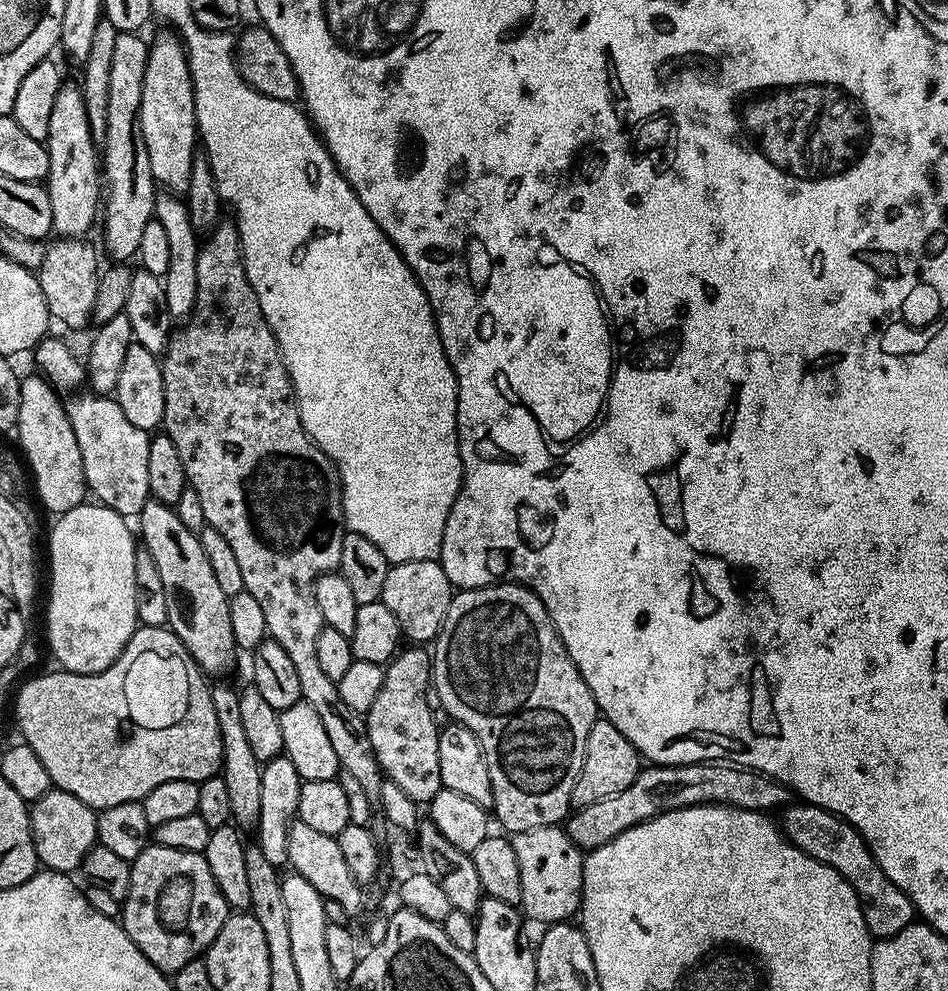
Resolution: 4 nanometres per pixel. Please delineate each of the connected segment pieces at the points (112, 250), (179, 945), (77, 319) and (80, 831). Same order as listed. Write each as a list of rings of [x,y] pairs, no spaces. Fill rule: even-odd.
[[[121,32],[117,33],[113,49],[113,65],[110,66],[110,98],[107,100],[107,130],[105,132],[105,139],[102,144],[102,180],[106,185],[106,199],[102,204],[102,224],[104,220],[104,244],[108,247],[108,252],[116,262],[131,261],[131,256],[135,257],[140,251],[140,243],[142,242],[142,230],[146,230],[146,222],[153,219],[154,209],[156,206],[156,198],[158,195],[158,185],[152,178],[152,171],[150,170],[150,158],[146,154],[146,142],[142,138],[141,124],[140,124],[140,108],[142,100],[142,78],[145,76],[146,62],[148,61],[149,43],[141,39],[139,33]]]
[[[161,844],[145,846],[136,860],[131,861],[130,886],[122,901],[122,923],[126,934],[138,946],[145,958],[160,972],[175,974],[191,960],[203,957],[214,942],[218,930],[230,915],[228,903],[222,898],[210,874],[210,866],[198,852],[174,850]]]
[[[75,237],[60,238],[57,241],[47,247],[37,271],[37,280],[47,300],[49,315],[72,330],[80,330],[91,323],[102,267],[100,268],[98,254],[88,244],[89,241]]]
[[[53,787],[42,798],[31,801],[32,837],[36,847],[36,859],[45,869],[72,874],[81,867],[84,854],[97,843],[97,813],[86,802],[74,798],[74,794]]]

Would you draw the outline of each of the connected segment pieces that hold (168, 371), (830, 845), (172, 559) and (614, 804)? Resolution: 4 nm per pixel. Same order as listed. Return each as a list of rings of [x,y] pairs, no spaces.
[[[217,223],[216,227],[211,229],[209,236],[212,237],[205,244],[203,241],[199,245],[196,258],[196,305],[192,308],[191,316],[183,321],[184,328],[177,327],[171,333],[168,346],[162,353],[162,378],[164,379],[164,397],[166,398],[162,428],[174,442],[174,446],[178,446],[182,466],[188,475],[190,491],[198,494],[198,502],[202,502],[202,514],[207,527],[218,530],[218,534],[222,534],[222,538],[226,538],[226,542],[230,542],[230,547],[234,549],[234,555],[238,557],[238,566],[242,569],[244,591],[249,592],[254,598],[258,598],[258,606],[262,606],[262,614],[266,614],[267,635],[276,640],[278,646],[282,646],[282,650],[286,650],[290,662],[294,662],[294,671],[298,674],[300,698],[310,706],[314,706],[319,720],[322,721],[322,727],[326,730],[326,738],[330,738],[330,746],[334,746],[334,754],[338,754],[338,762],[342,771],[355,777],[366,790],[368,796],[376,798],[380,795],[380,788],[384,785],[386,777],[380,771],[380,763],[374,754],[374,746],[370,746],[365,717],[359,712],[350,710],[350,706],[346,706],[346,702],[342,702],[336,689],[336,681],[326,678],[322,666],[318,663],[318,654],[316,653],[318,634],[326,625],[316,605],[316,597],[312,594],[314,577],[322,572],[339,569],[340,555],[346,535],[344,509],[340,506],[340,475],[336,472],[336,467],[333,466],[330,457],[304,433],[304,427],[296,409],[292,379],[288,377],[288,372],[284,369],[284,359],[280,356],[280,347],[262,314],[262,306],[258,306],[258,298],[248,281],[244,261],[240,259],[240,232],[235,223],[224,223]]]
[[[796,802],[785,807],[782,815],[782,832],[791,847],[800,848],[806,856],[812,857],[815,863],[830,866],[848,879],[850,886],[856,891],[857,898],[860,899],[864,921],[873,937],[893,936],[907,924],[913,923],[914,909],[910,898],[902,890],[898,890],[898,886],[894,886],[890,878],[886,878],[864,839],[845,820],[827,808],[815,808],[807,802]]]
[[[149,499],[147,506],[141,510],[138,517],[138,523],[140,523],[140,532],[138,528],[138,536],[142,539],[142,546],[147,552],[152,555],[154,562],[158,566],[158,575],[162,577],[162,586],[166,590],[166,614],[168,615],[167,627],[171,628],[172,633],[182,641],[184,644],[185,653],[190,657],[191,663],[195,664],[200,669],[201,673],[209,674],[208,672],[224,672],[232,664],[232,652],[236,648],[236,639],[234,638],[234,630],[230,630],[230,606],[228,601],[230,597],[221,590],[218,586],[218,582],[214,578],[214,570],[210,570],[210,562],[206,562],[206,554],[202,550],[200,545],[200,538],[197,533],[191,532],[186,526],[182,526],[182,522],[178,518],[175,507],[159,504],[158,501]]]
[[[685,762],[682,764],[652,764],[641,767],[640,772],[614,798],[602,798],[602,802],[594,802],[590,806],[573,811],[566,820],[566,831],[570,839],[581,850],[591,850],[600,848],[606,842],[618,838],[618,834],[631,832],[640,824],[649,823],[656,816],[663,816],[670,810],[679,808],[694,808],[697,806],[727,806],[730,808],[745,808],[750,814],[768,814],[777,808],[783,809],[791,805],[794,800],[792,789],[784,784],[779,784],[776,780],[771,780],[769,776],[764,776],[761,772],[751,768],[739,766],[717,766],[712,762]]]

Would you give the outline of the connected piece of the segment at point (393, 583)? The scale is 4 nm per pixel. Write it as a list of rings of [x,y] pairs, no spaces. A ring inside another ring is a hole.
[[[439,559],[419,560],[418,562],[402,562],[393,564],[386,574],[386,582],[382,582],[380,603],[394,614],[401,633],[408,636],[409,641],[424,642],[420,640],[435,641],[440,627],[448,613],[448,607],[454,595],[454,585],[446,578],[444,567]]]

